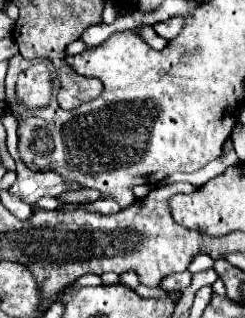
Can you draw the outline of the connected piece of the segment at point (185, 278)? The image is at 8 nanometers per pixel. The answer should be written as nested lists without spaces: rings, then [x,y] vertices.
[[[184,271],[184,273],[176,273],[172,277],[166,277],[160,283],[160,287],[170,291],[170,293],[182,293],[184,285],[190,285],[190,283],[192,283],[192,275],[190,275],[190,271]]]

